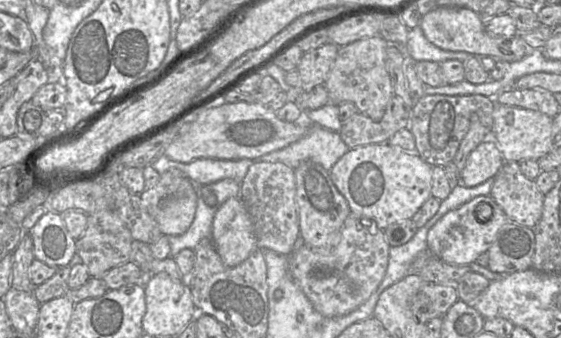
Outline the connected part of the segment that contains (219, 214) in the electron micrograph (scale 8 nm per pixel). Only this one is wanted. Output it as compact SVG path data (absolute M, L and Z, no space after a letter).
M239 197L227 199L217 210L211 240L227 267L245 261L257 247L253 220Z

